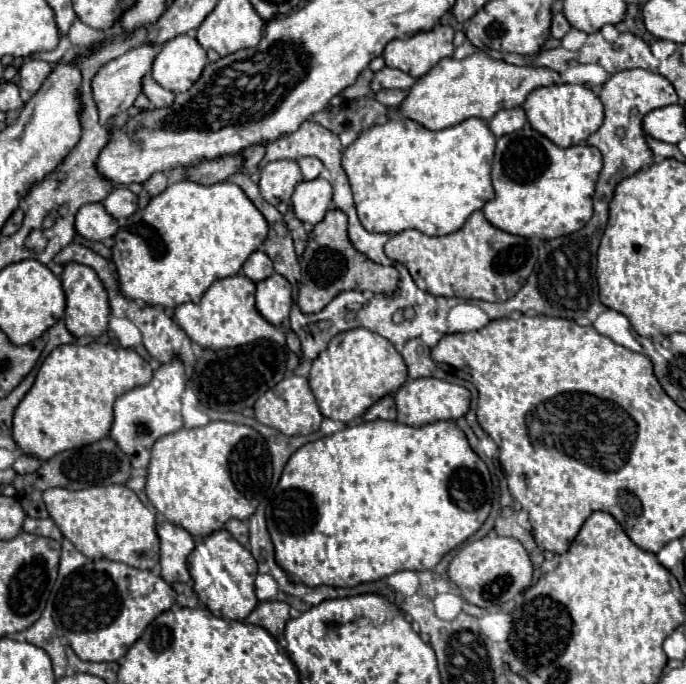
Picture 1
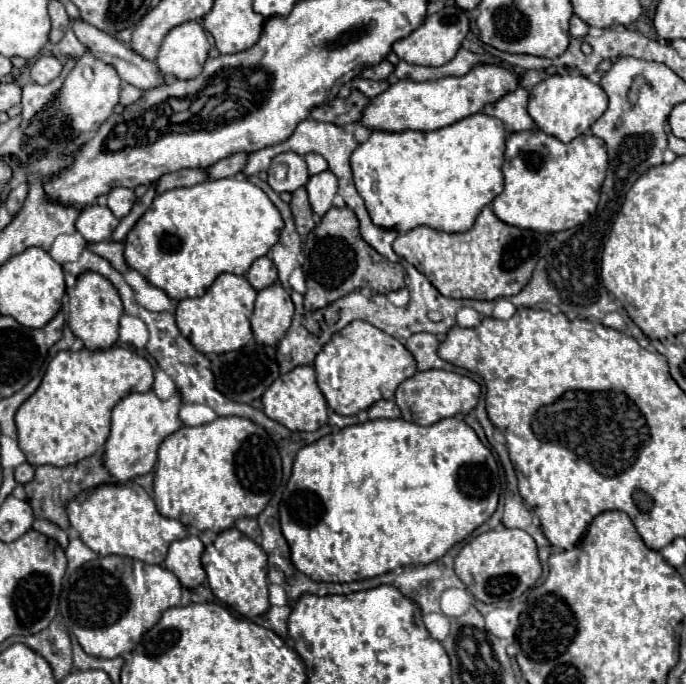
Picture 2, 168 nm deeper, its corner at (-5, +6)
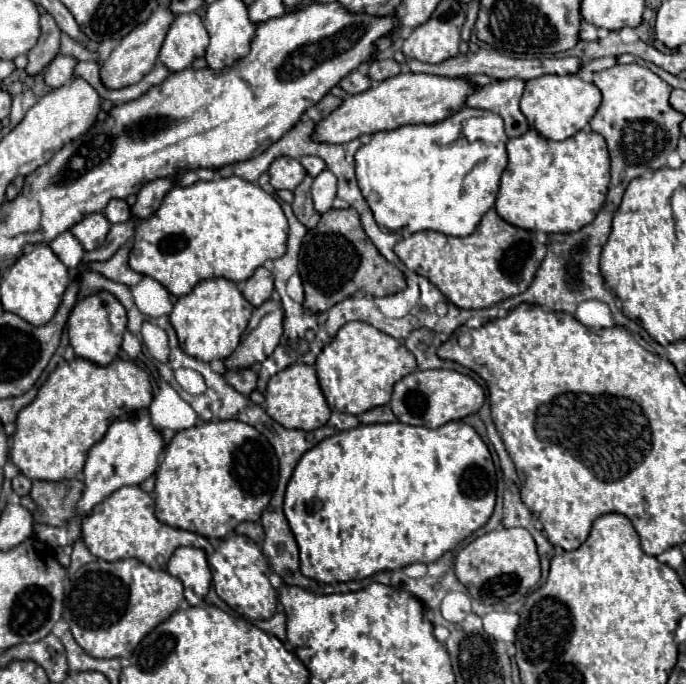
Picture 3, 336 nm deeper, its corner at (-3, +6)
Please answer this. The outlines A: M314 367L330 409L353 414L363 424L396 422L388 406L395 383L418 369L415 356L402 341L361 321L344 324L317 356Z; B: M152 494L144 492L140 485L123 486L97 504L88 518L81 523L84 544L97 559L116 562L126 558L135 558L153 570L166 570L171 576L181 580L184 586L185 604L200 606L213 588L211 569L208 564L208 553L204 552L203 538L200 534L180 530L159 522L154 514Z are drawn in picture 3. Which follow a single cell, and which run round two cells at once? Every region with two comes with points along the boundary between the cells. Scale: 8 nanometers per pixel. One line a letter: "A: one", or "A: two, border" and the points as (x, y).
A: two, border (387, 405), (371, 407), (363, 411), (358, 417)
B: two, border (199, 549), (191, 546), (178, 547), (168, 559), (166, 569)

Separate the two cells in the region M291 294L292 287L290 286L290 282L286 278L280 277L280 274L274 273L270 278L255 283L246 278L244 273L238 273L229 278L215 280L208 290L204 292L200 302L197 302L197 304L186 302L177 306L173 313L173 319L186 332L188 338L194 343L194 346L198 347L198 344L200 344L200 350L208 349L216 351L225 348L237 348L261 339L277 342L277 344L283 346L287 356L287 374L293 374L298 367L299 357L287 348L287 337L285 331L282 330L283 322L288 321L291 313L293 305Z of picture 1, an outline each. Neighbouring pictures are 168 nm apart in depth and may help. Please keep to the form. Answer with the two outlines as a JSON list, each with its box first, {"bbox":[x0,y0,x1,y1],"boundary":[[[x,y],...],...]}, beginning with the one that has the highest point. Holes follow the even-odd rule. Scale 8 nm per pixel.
[{"bbox":[173,273,299,374],"boundary":[[[238,273],[229,278],[215,280],[204,292],[200,302],[186,302],[175,308],[173,319],[186,332],[188,338],[200,350],[223,350],[237,348],[251,342],[268,339],[283,346],[287,358],[287,374],[293,374],[299,364],[298,355],[287,348],[285,331],[275,328],[266,322],[255,306],[256,283],[246,278],[244,273]]]},{"bbox":[255,273,293,329],"boundary":[[[274,273],[270,278],[262,282],[256,283],[255,293],[255,306],[256,310],[260,312],[260,316],[274,326],[275,328],[282,329],[283,322],[288,321],[291,313],[293,301],[291,298],[292,287],[286,278],[280,277],[280,274]]]}]

